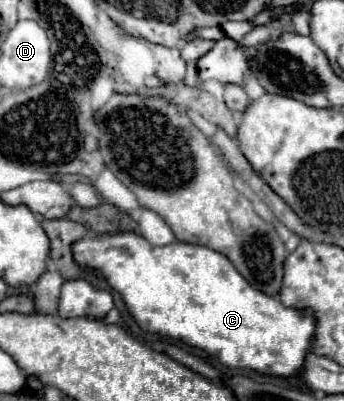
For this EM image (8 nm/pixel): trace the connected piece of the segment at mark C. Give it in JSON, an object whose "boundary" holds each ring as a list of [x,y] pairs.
{"boundary":[[[121,231],[113,235],[81,237],[81,241],[73,245],[73,257],[77,257],[81,269],[95,271],[123,297],[129,313],[143,331],[181,339],[191,347],[207,351],[229,369],[253,369],[277,377],[297,377],[301,373],[305,353],[309,351],[309,339],[315,329],[313,313],[307,311],[301,315],[299,311],[285,307],[279,297],[253,289],[223,253],[181,241],[153,249],[145,237],[133,231]]]}

